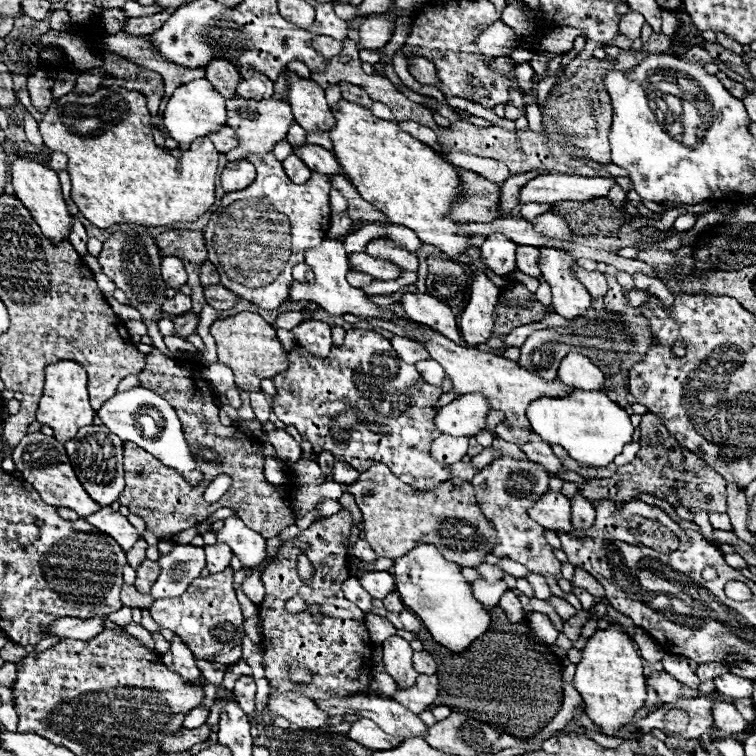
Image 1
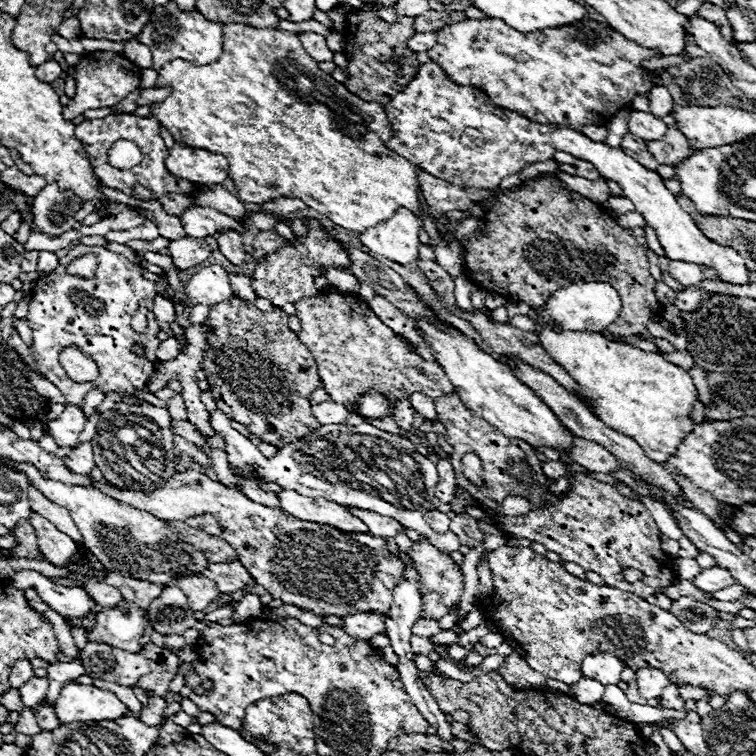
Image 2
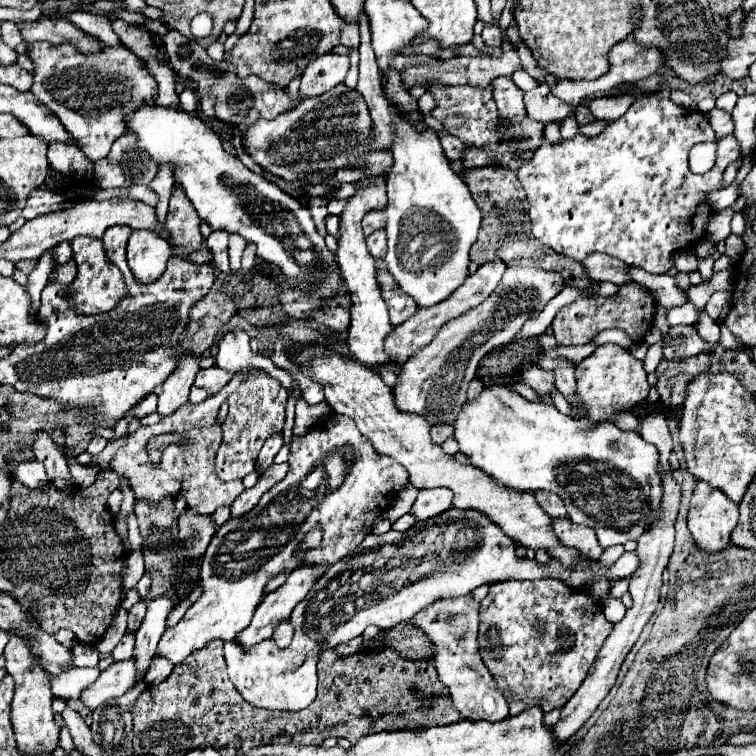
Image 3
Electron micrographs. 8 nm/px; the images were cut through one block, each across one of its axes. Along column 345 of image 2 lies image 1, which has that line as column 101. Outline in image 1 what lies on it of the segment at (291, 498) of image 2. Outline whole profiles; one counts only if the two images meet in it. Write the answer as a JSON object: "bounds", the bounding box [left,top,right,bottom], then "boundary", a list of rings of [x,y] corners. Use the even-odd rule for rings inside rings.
{"bounds":[84,506,140,550],"boundary":[[[110,506],[100,508],[100,512],[94,512],[92,516],[86,516],[84,520],[90,522],[100,532],[112,536],[124,550],[130,550],[136,544],[136,540],[140,538],[138,530],[128,522],[128,518],[122,516],[120,512],[112,510]]]}

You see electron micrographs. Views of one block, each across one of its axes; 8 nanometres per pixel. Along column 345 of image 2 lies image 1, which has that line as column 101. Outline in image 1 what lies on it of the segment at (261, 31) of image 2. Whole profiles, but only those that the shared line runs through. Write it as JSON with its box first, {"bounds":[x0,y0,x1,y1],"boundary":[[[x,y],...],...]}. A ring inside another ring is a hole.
{"bounds":[38,86,220,228],"boundary":[[[100,86],[94,94],[68,92],[52,100],[38,126],[46,148],[68,156],[72,200],[98,228],[120,222],[140,226],[194,222],[214,204],[220,152],[206,136],[194,140],[180,158],[156,146],[146,96],[136,90]]]}

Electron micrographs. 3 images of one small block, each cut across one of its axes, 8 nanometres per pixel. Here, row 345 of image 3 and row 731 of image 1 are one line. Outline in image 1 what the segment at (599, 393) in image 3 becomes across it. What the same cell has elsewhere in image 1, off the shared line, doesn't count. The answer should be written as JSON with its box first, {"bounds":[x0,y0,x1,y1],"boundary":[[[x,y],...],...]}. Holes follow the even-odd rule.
{"bounds":[574,624,646,736],"boundary":[[[610,624],[606,630],[596,630],[588,638],[586,646],[582,648],[582,660],[576,664],[574,686],[582,694],[588,718],[608,736],[614,736],[616,730],[628,724],[644,706],[646,678],[642,670],[642,658],[638,656],[630,636],[620,630],[618,624]]]}

